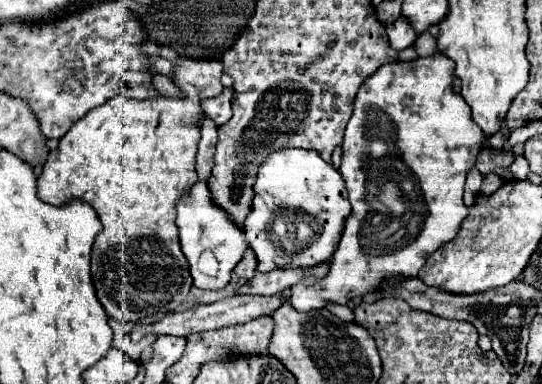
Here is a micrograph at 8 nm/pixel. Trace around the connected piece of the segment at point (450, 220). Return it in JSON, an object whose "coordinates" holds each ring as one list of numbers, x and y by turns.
{"coordinates":[[437,51,431,57,417,57,407,63,383,65,359,87,353,103,353,115,345,129,343,161,339,169,347,185,347,199,351,201,353,211,345,221,339,247,331,259,331,269,325,279,303,279,297,285,285,289,281,295,237,295,233,299,217,301,205,307,167,313,163,319,143,325,141,329,137,327,135,331,187,337,191,333,239,325,261,315,269,315,281,305,281,297,289,297,297,311,311,311,325,307,327,301,345,305,349,299,371,293,383,281,393,277,415,277,425,259,443,243,451,241,459,231,461,221,467,217,467,207,463,205,465,173,475,165,475,159,483,145,495,145,495,149,503,149,505,145,503,133,487,137,479,129,479,125,471,121,469,105,463,101,463,97,459,97,459,93,453,91,453,77,453,61,443,51]]}

